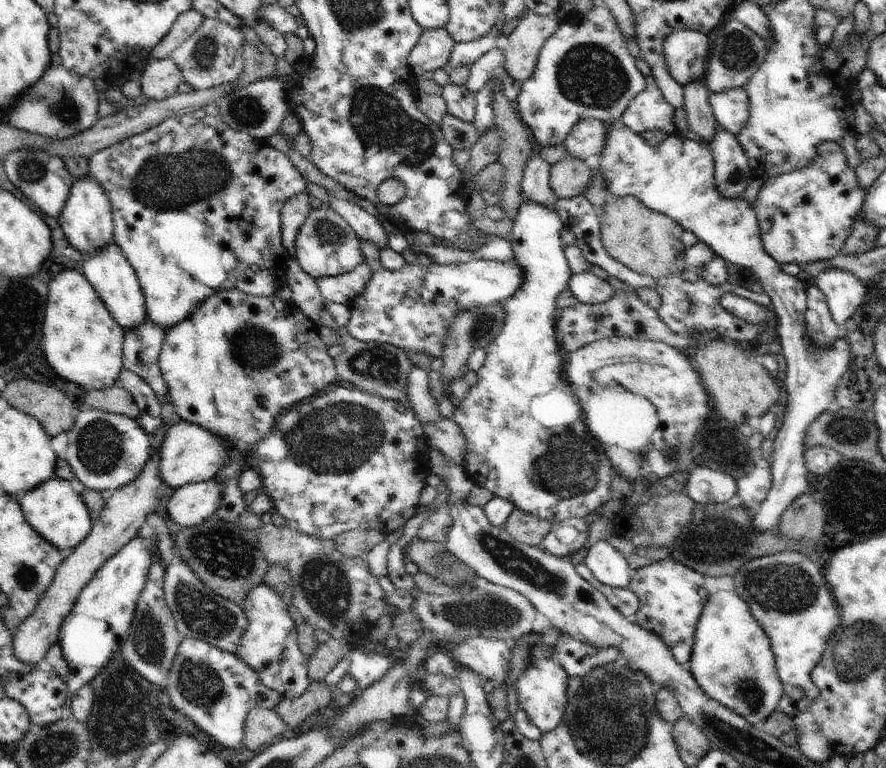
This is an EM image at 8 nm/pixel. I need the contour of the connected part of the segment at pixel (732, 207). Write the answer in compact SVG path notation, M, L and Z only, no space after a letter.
M618 120L618 122L613 122L608 126L606 146L604 146L604 150L602 150L602 154L599 154L599 157L600 164L598 164L597 170L604 176L606 188L611 193L612 199L628 195L636 196L650 210L670 216L678 224L681 224L684 230L692 232L699 241L708 244L716 255L721 256L728 262L732 262L732 264L752 270L755 280L759 281L763 292L771 298L773 310L778 319L777 334L779 335L779 340L776 344L775 352L779 358L784 358L786 362L785 387L788 392L788 400L782 428L778 431L773 442L772 452L767 454L768 458L772 460L771 489L766 495L766 500L760 504L758 512L752 516L752 526L754 526L756 534L758 532L762 534L762 532L768 532L768 530L777 528L782 514L786 512L788 506L801 494L806 493L806 488L808 488L810 473L806 470L804 454L808 448L804 442L804 436L806 436L806 430L811 428L812 422L818 416L834 408L836 386L838 386L839 380L846 372L848 364L850 364L852 354L850 352L850 344L848 344L848 340L843 334L842 338L838 338L834 342L832 348L818 348L806 336L805 312L807 309L807 294L803 284L805 278L785 273L781 265L764 250L760 236L760 226L753 206L750 206L744 198L730 200L730 198L726 198L718 192L714 178L714 157L707 145L702 144L700 141L688 139L686 135L677 132L676 134L668 135L660 144L653 147L642 136L634 134L631 128L624 126L622 121Z

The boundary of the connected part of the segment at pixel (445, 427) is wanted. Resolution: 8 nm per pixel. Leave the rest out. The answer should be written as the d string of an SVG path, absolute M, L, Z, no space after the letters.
M453 419L438 420L436 424L424 424L422 430L431 448L438 448L455 464L465 466L468 442L462 428Z

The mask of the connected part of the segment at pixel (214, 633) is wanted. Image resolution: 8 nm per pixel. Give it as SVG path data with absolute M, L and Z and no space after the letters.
M177 555L166 569L164 592L166 604L172 611L176 628L183 637L204 640L210 646L237 654L241 638L249 624L242 605L210 590L202 580L198 580L192 568Z

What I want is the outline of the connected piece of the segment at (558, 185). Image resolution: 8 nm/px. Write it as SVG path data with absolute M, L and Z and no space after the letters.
M567 154L551 166L549 184L558 199L570 199L587 190L592 176L593 171L583 160Z

